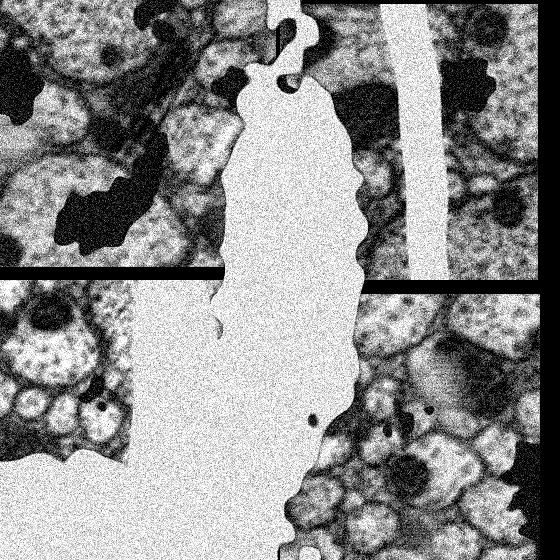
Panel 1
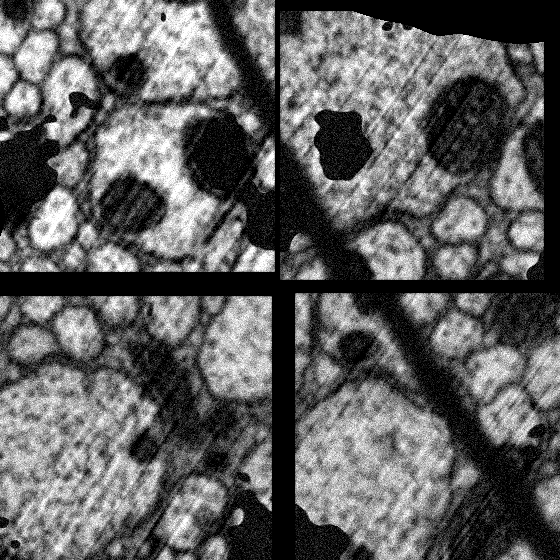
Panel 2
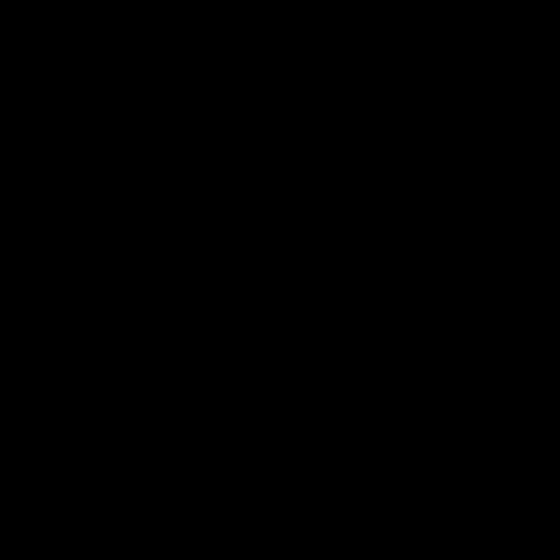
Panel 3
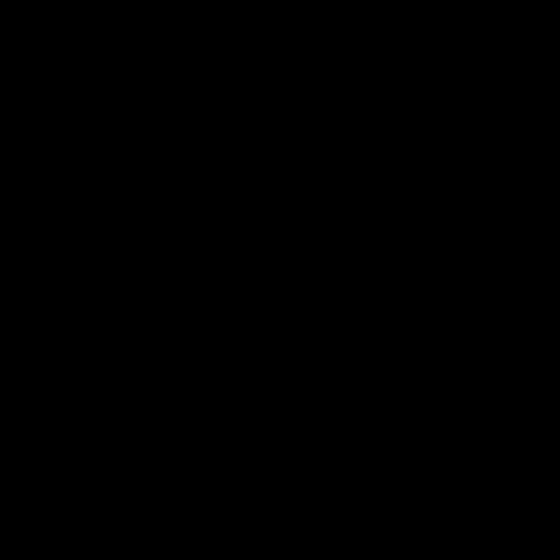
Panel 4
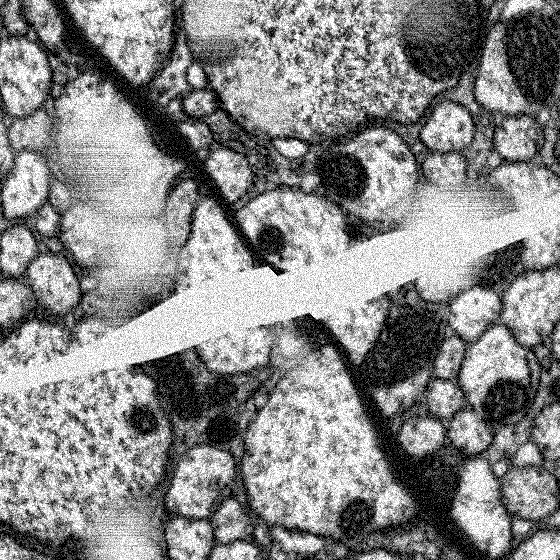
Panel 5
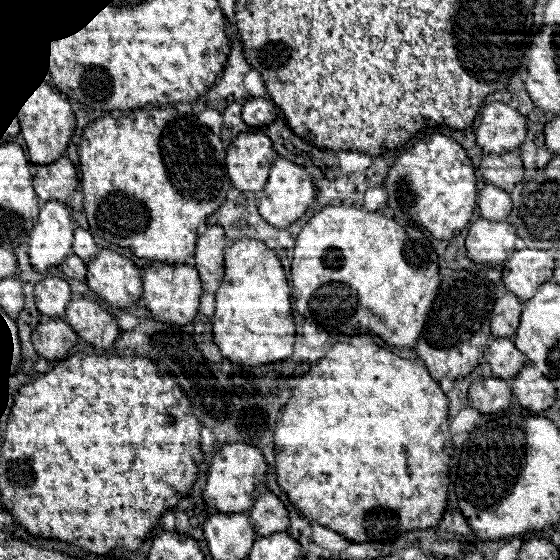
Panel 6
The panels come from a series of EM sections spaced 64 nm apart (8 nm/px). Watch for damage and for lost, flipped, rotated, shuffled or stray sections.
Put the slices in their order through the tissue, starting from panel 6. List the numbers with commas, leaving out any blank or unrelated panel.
6, 1, 5, 2

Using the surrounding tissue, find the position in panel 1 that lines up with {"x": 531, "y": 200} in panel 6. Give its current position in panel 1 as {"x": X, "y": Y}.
{"x": 28, "y": 440}

